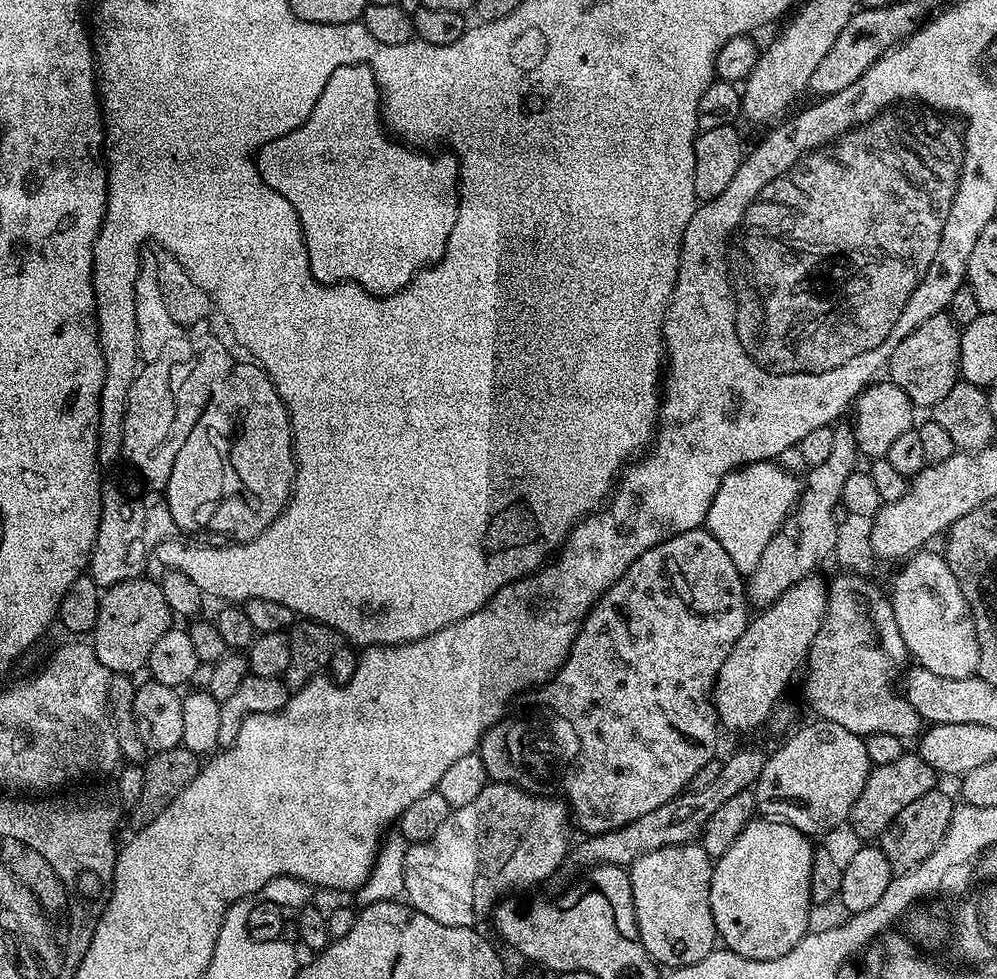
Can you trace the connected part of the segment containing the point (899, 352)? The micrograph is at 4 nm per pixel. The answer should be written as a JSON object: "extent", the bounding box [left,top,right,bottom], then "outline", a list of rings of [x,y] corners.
{"extent":[886,311,961,409],"outline":[[[943,311],[926,318],[926,322],[919,324],[913,332],[906,334],[906,338],[902,338],[902,342],[898,342],[894,354],[887,362],[886,372],[892,383],[906,390],[906,398],[910,398],[917,409],[935,408],[961,379],[961,331],[961,325],[955,324],[947,311]]]}

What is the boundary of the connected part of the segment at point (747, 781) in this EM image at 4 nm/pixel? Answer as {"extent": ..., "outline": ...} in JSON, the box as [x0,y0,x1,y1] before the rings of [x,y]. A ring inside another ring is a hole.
{"extent":[566,748,765,870],"outline":[[[744,748],[732,757],[725,759],[721,766],[721,774],[715,779],[712,786],[704,790],[688,790],[666,802],[666,806],[658,806],[658,810],[650,810],[650,814],[642,814],[634,822],[618,830],[603,832],[597,836],[585,835],[580,845],[573,847],[566,857],[567,867],[587,870],[598,864],[619,864],[630,866],[642,854],[650,854],[654,850],[662,850],[666,846],[678,846],[699,841],[702,829],[710,817],[726,803],[734,794],[749,791],[755,785],[757,778],[764,769],[765,753],[760,753],[756,748]]]}

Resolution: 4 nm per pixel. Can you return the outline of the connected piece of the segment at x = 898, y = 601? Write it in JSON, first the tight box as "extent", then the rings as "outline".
{"extent":[890,550,978,678],"outline":[[[921,550],[903,561],[900,573],[892,584],[890,599],[894,618],[898,622],[898,630],[906,642],[911,659],[919,667],[934,670],[934,674],[942,674],[942,678],[966,678],[978,673],[978,634],[974,626],[974,618],[962,590],[958,586],[958,578],[950,570],[948,561],[939,551]]]}

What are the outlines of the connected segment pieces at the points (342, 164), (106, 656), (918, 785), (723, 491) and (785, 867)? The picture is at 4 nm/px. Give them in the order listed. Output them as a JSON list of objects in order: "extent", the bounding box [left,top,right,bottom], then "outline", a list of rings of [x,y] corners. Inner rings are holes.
[{"extent":[254,68,460,296],"outline":[[[345,68],[336,72],[336,76],[330,77],[330,82],[322,86],[322,94],[318,94],[318,102],[314,102],[314,110],[310,110],[310,118],[302,122],[290,134],[282,134],[282,138],[274,138],[269,144],[263,144],[254,159],[256,169],[260,176],[290,206],[296,211],[296,222],[304,232],[304,245],[308,248],[308,265],[314,277],[320,284],[357,284],[367,290],[371,296],[393,296],[409,287],[419,268],[428,268],[436,264],[444,256],[448,248],[448,239],[453,239],[458,228],[460,218],[460,162],[455,155],[448,150],[440,150],[437,156],[431,156],[431,151],[421,150],[416,146],[409,146],[399,139],[393,138],[386,131],[386,125],[382,119],[382,101],[378,96],[372,76],[369,76],[367,68]]]},{"extent":[90,578,174,674],"outline":[[[141,578],[127,580],[121,584],[115,584],[113,588],[103,589],[98,606],[98,622],[90,633],[90,643],[96,652],[98,662],[106,666],[109,673],[135,674],[140,668],[143,669],[150,658],[150,650],[154,650],[154,642],[166,634],[166,630],[173,623],[174,614],[166,606],[166,598],[162,594],[159,583],[155,579]]]},{"extent":[850,754,938,842],"outline":[[[905,754],[898,758],[898,762],[890,762],[890,766],[875,766],[868,776],[866,786],[862,786],[862,794],[858,794],[858,802],[852,807],[850,825],[852,832],[860,842],[872,842],[881,836],[890,826],[890,822],[914,798],[922,798],[931,788],[937,787],[938,774],[918,754]]]},{"extent":[707,460,801,574],"outline":[[[763,460],[759,464],[735,468],[726,474],[726,478],[722,478],[720,492],[708,511],[707,531],[722,542],[722,550],[730,552],[730,562],[734,562],[742,574],[750,574],[758,566],[762,552],[770,546],[770,540],[800,499],[801,481],[796,481],[794,473],[778,465]]]},{"extent":[710,818,814,960],"outline":[[[754,818],[748,823],[746,830],[742,830],[742,834],[738,834],[738,842],[734,842],[734,846],[730,846],[730,850],[726,850],[726,854],[719,856],[712,870],[710,910],[714,914],[716,935],[722,941],[723,947],[727,951],[734,954],[742,954],[742,958],[750,958],[751,960],[773,960],[774,958],[782,958],[782,954],[790,954],[790,950],[794,950],[794,946],[798,946],[800,939],[808,935],[810,931],[808,911],[813,911],[814,908],[812,895],[810,894],[810,870],[812,869],[813,851],[813,841],[805,836],[804,833],[799,832],[794,826],[783,824],[780,820]]]}]

